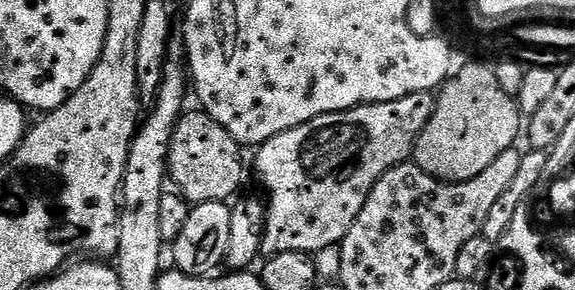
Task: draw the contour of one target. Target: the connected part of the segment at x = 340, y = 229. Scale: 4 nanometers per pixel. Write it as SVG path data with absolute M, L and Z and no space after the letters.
M416 93L391 103L360 105L311 119L305 125L283 131L275 135L275 139L267 139L267 143L260 145L253 165L257 168L258 179L269 192L265 231L261 234L262 254L266 258L287 251L312 255L323 247L340 245L359 211L363 211L363 203L367 203L367 195L371 195L377 180L391 167L404 165L412 158L419 135L431 119L434 104L433 93Z

